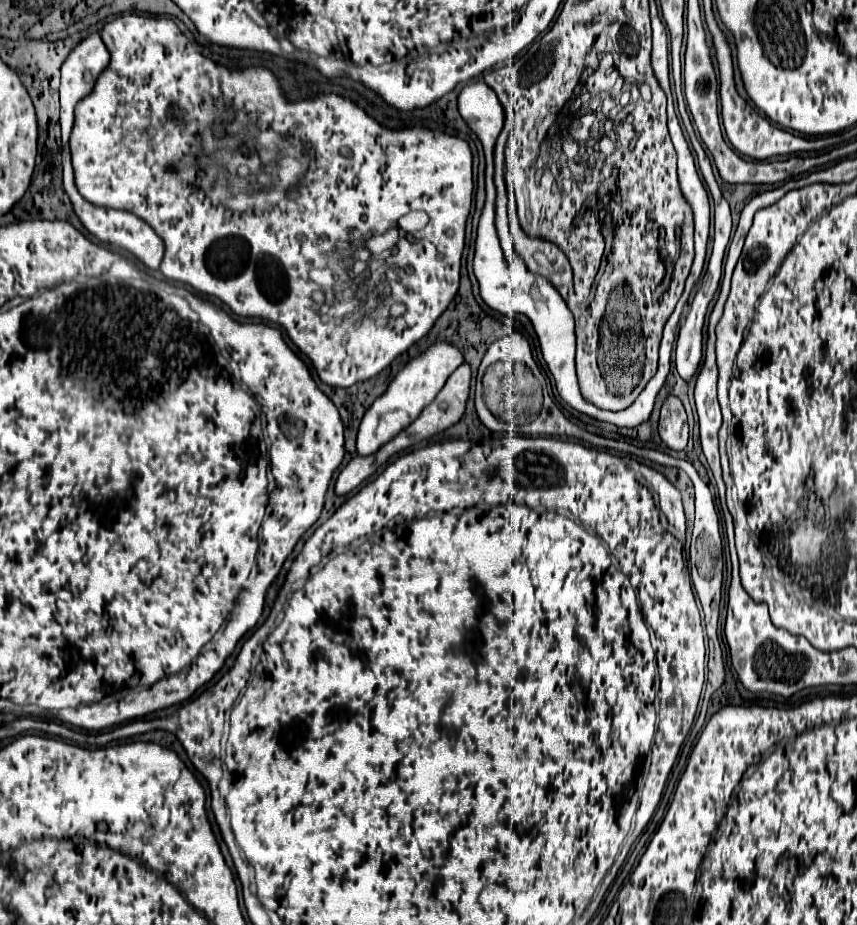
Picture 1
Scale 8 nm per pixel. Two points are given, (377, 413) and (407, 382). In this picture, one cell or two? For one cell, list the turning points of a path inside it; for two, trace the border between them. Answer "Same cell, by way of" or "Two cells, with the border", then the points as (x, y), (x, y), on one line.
Same cell, by way of (393, 397)

